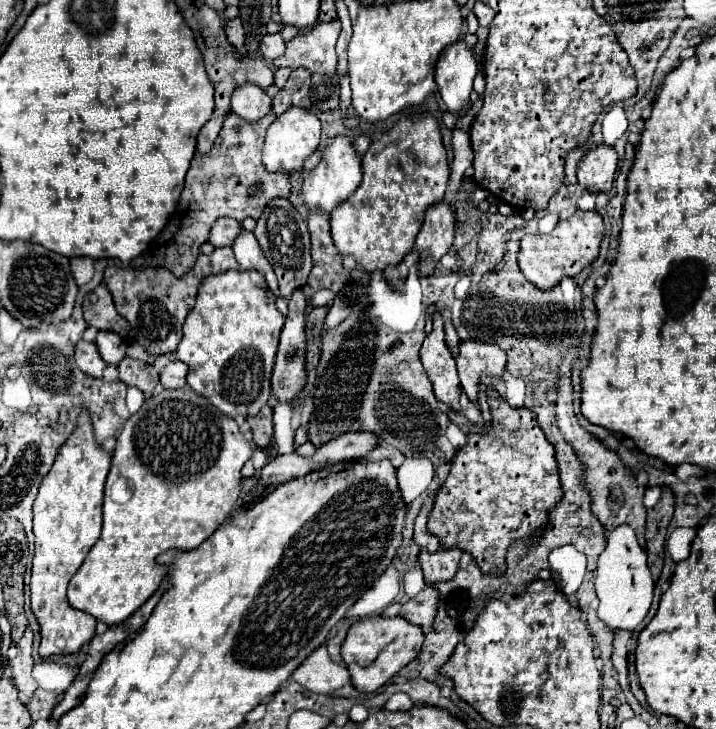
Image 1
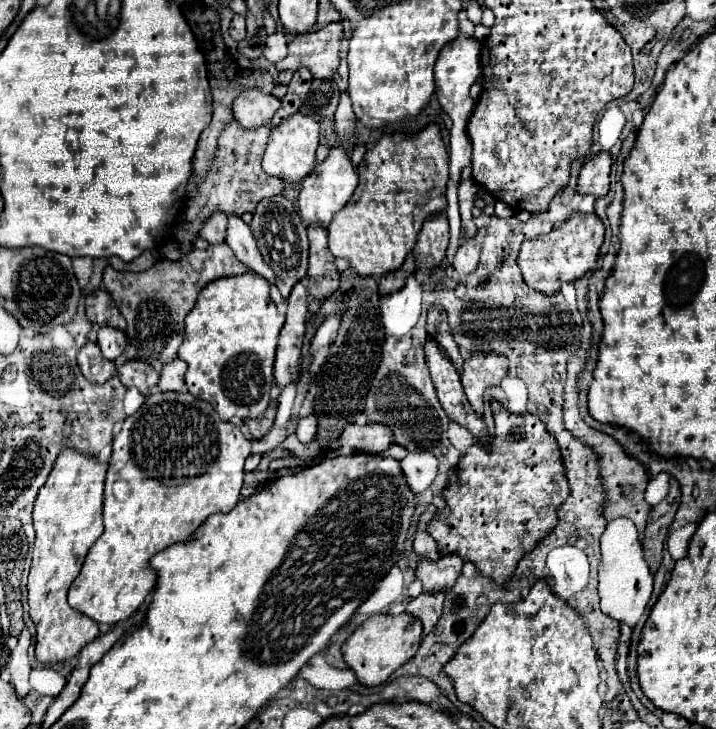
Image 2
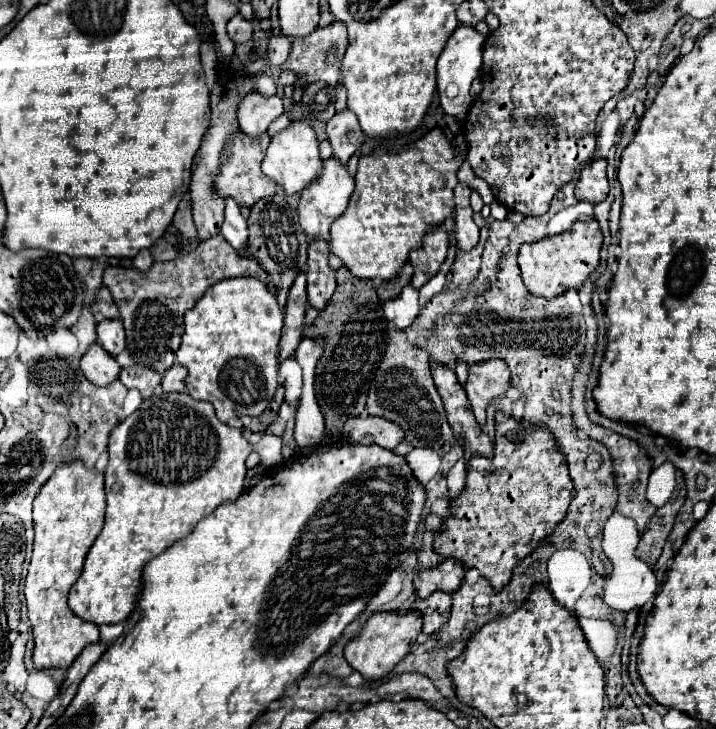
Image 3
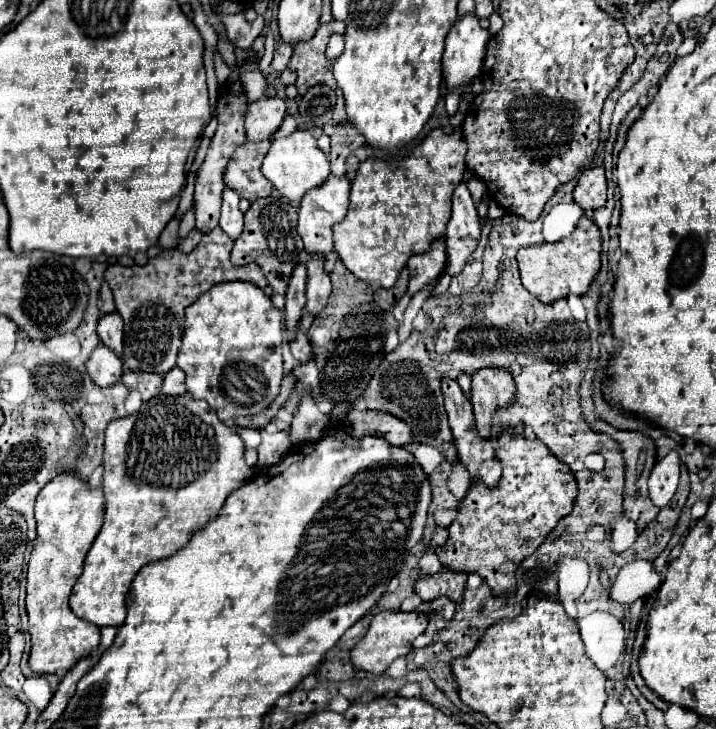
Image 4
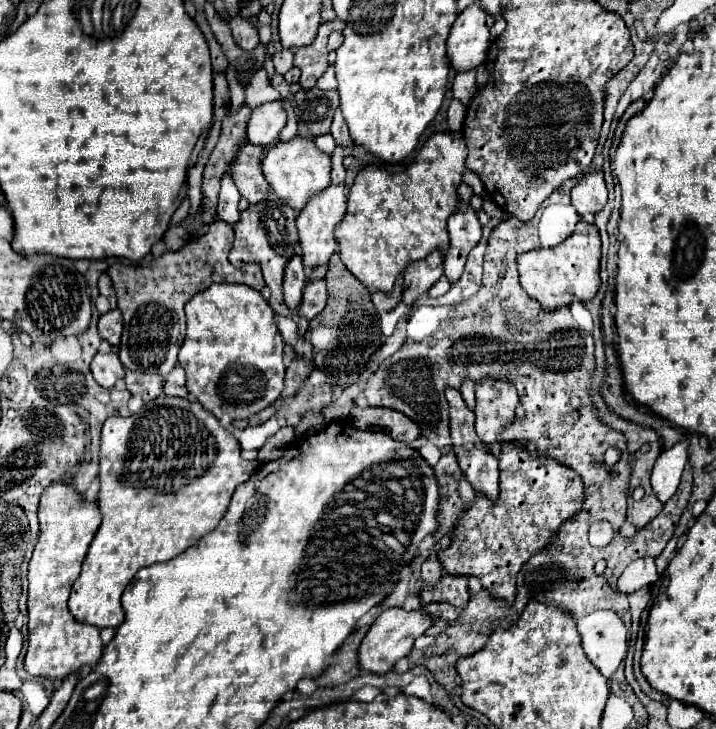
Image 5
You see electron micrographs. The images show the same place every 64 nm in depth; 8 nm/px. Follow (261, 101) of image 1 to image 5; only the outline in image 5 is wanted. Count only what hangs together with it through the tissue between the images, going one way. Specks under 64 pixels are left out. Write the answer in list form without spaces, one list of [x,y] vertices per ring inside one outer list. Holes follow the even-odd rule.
[[[268,102],[252,110],[252,116],[248,120],[248,142],[260,144],[264,148],[278,142],[278,136],[282,128],[286,126],[286,110],[280,102]]]

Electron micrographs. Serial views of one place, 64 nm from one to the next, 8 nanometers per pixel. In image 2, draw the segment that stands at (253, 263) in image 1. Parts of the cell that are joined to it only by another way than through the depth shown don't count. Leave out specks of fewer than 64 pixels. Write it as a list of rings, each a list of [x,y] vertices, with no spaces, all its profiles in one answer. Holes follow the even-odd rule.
[[[228,214],[228,226],[226,226],[226,244],[232,248],[232,252],[236,254],[236,258],[244,264],[248,264],[250,270],[254,270],[256,274],[264,276],[270,284],[274,282],[274,274],[272,270],[264,264],[256,240],[248,228],[248,224],[234,214]]]

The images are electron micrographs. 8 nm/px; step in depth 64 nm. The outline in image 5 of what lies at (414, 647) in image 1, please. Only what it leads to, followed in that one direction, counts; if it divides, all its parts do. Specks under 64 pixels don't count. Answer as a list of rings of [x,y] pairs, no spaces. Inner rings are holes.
[[[388,608],[384,610],[376,622],[372,624],[372,628],[368,630],[366,638],[360,644],[358,650],[358,662],[362,670],[368,670],[372,674],[386,674],[392,670],[392,666],[410,654],[410,650],[414,648],[414,640],[418,636],[422,636],[428,628],[432,626],[432,616],[426,610],[416,610],[416,612],[408,612],[404,608]]]

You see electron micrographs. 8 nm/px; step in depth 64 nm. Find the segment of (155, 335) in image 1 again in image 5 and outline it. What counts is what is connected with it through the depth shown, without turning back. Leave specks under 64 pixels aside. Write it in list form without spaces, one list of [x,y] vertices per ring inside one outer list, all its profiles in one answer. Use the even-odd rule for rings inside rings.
[[[216,220],[214,224],[210,224],[210,230],[204,236],[190,240],[184,248],[176,252],[166,252],[164,256],[150,260],[148,266],[114,264],[108,268],[108,274],[118,294],[118,308],[124,316],[118,356],[126,370],[160,374],[162,378],[170,374],[170,370],[178,364],[176,356],[184,340],[184,304],[200,290],[206,290],[212,282],[246,284],[254,290],[264,288],[264,278],[258,264],[246,264],[242,270],[230,264],[228,252],[232,250],[232,242],[232,226]]]

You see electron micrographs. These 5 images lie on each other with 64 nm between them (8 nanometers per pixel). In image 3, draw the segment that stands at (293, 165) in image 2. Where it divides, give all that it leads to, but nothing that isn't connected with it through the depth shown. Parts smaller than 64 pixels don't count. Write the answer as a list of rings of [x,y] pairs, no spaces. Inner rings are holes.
[[[304,120],[292,122],[286,130],[282,130],[278,136],[274,136],[268,146],[266,156],[262,160],[262,172],[268,178],[272,178],[278,186],[282,186],[288,196],[300,194],[306,186],[310,186],[316,178],[322,176],[322,170],[324,170],[324,160],[320,158],[320,152],[318,152],[316,132]]]

